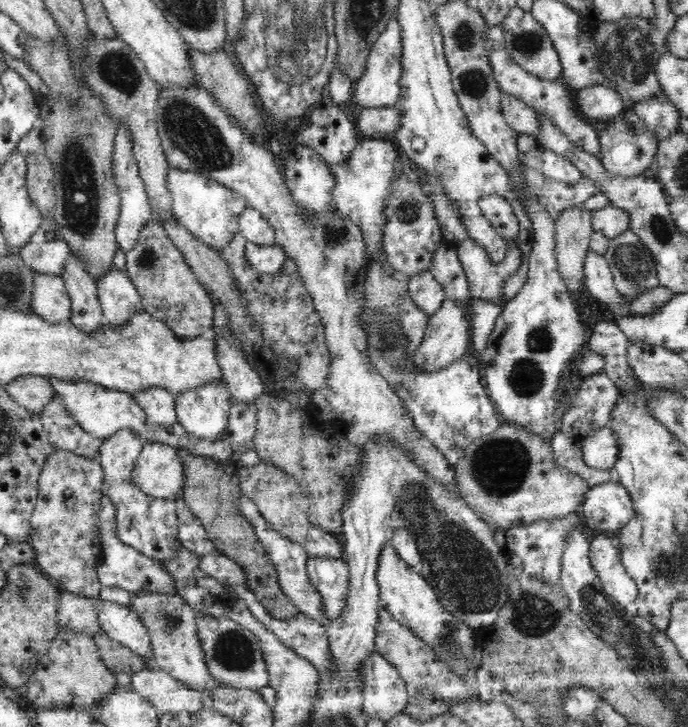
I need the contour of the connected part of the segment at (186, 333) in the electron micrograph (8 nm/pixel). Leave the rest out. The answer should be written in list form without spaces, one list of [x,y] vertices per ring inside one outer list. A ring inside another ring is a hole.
[[[157,220],[147,222],[134,249],[129,250],[126,257],[126,273],[140,294],[143,311],[164,322],[182,339],[209,334],[214,316],[211,295],[197,280],[184,256]]]

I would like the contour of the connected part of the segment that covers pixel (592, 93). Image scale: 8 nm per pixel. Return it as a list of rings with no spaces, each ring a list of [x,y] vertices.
[[[602,84],[581,88],[574,95],[578,113],[588,120],[612,121],[623,113],[624,103],[619,93]]]

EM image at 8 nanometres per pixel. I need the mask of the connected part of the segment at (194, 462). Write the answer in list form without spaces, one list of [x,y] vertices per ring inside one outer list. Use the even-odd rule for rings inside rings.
[[[176,449],[185,472],[182,497],[185,504],[190,507],[192,515],[204,525],[209,539],[214,542],[218,552],[228,555],[228,558],[232,558],[244,569],[244,573],[248,575],[248,588],[268,609],[272,618],[287,619],[298,614],[298,607],[284,594],[279,585],[276,569],[269,561],[264,545],[257,539],[251,524],[240,515],[239,498],[242,494],[236,470],[232,476],[230,470],[228,472],[224,470],[228,464],[210,457],[194,456],[186,449]],[[224,474],[226,474],[226,480],[224,480]]]

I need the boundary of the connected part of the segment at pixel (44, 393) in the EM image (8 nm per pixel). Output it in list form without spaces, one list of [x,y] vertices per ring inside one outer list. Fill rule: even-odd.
[[[37,375],[12,379],[4,387],[12,400],[15,400],[22,408],[34,414],[41,414],[44,407],[55,396],[48,378]]]

